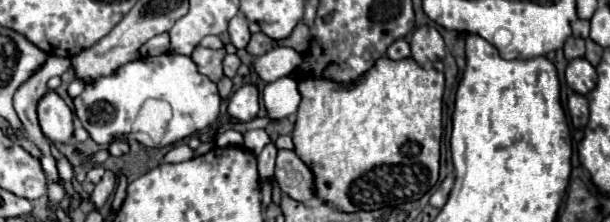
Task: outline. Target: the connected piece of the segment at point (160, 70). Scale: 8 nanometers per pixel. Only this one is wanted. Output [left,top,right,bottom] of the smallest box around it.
[74,53,220,147]

